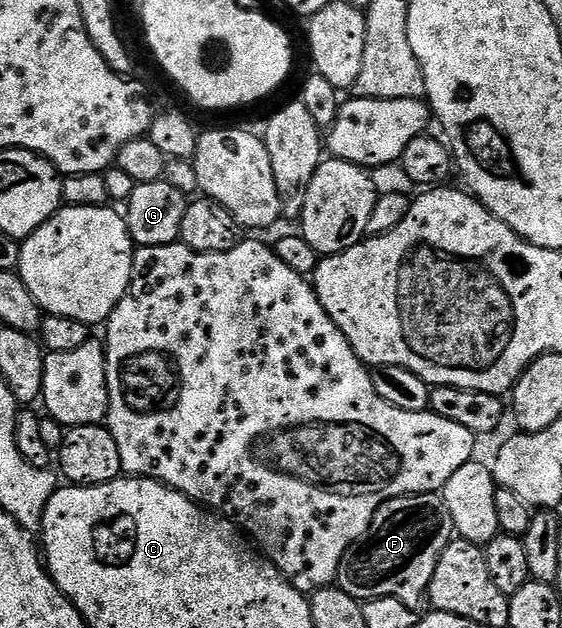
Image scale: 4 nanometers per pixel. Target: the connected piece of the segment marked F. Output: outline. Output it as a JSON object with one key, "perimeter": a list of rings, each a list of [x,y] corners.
{"perimeter":[[[423,492],[384,501],[374,514],[368,533],[349,546],[340,560],[335,583],[358,601],[398,598],[413,606],[427,593],[434,566],[454,538],[450,510],[443,495]]]}

